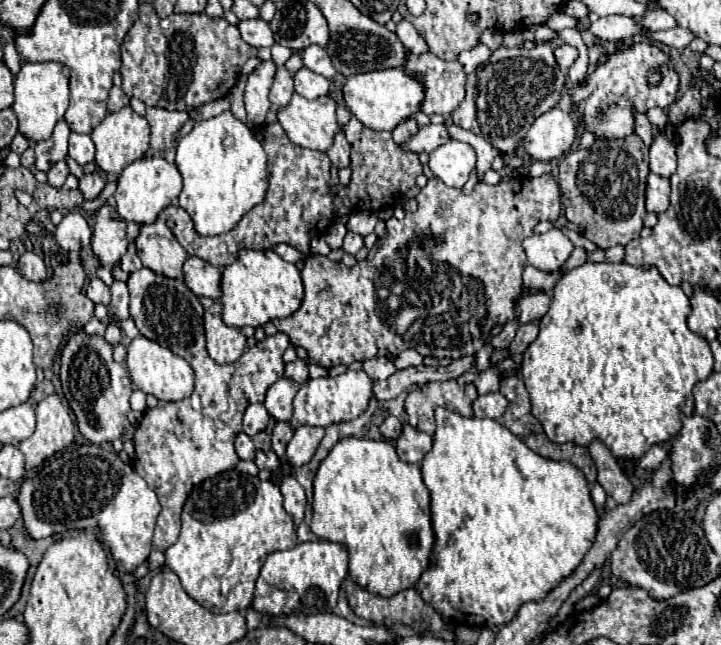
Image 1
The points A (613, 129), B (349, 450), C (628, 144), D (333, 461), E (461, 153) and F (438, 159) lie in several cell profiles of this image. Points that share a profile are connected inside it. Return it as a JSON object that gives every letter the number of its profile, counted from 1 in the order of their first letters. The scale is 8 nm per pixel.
{"A":1,"B":2,"C":3,"D":2,"E":4,"F":4}

